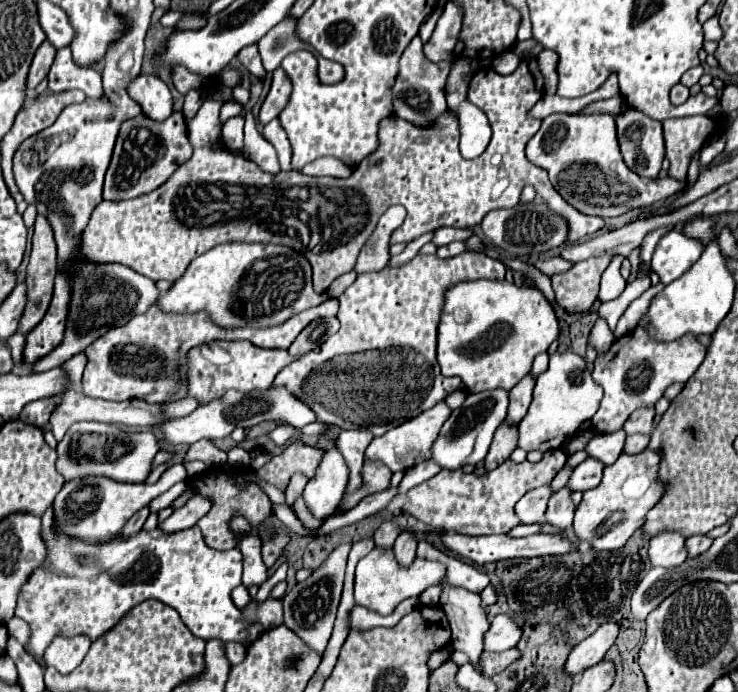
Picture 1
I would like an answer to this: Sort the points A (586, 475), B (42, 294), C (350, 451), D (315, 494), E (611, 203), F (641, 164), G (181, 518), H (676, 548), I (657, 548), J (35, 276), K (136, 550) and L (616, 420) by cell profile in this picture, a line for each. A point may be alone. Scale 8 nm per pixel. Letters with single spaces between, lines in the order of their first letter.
A
B J
C
D
E
F
G
H I
K
L

